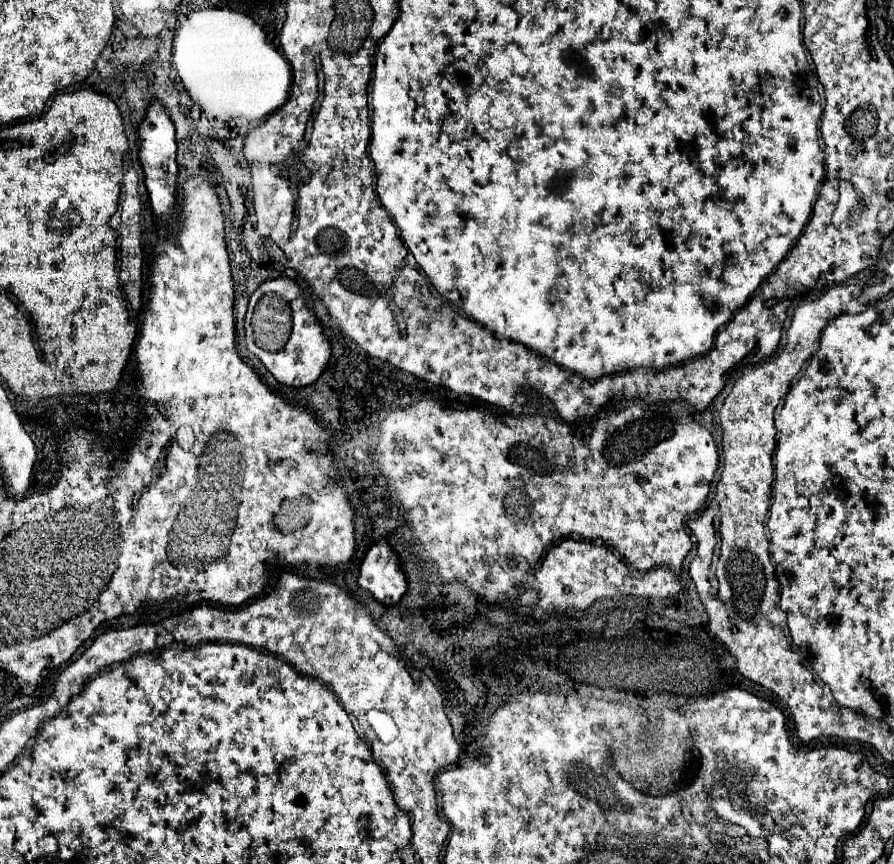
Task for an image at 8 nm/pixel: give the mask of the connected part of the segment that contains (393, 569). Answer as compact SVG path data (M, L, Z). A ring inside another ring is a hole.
M382 539L370 547L360 565L358 585L384 605L396 605L406 593L406 575L388 541Z

